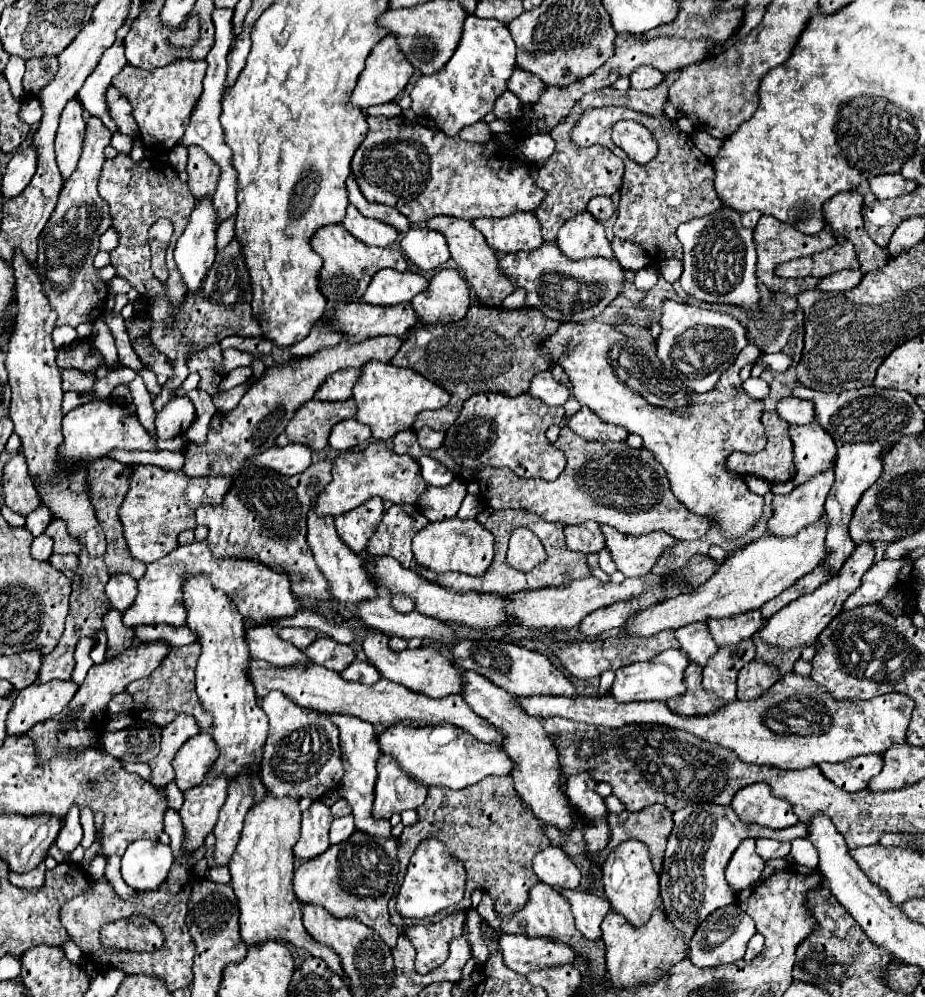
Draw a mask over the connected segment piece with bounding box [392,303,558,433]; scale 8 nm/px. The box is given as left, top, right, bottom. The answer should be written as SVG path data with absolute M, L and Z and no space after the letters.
M474 303L466 317L456 323L418 323L410 329L404 345L394 355L392 365L408 367L424 375L432 383L440 385L450 393L450 403L438 411L422 411L412 423L412 431L430 427L436 431L446 431L460 415L462 403L474 393L490 391L504 395L522 395L528 389L530 377L534 373L550 367L550 359L536 349L536 345L554 329L556 321L550 321L542 311L524 307L524 309L502 309L502 307L484 307Z

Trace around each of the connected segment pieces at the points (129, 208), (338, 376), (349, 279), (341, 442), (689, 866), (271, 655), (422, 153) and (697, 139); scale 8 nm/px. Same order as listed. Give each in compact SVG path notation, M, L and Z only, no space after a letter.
M118 153L114 159L106 159L104 161L104 169L102 169L102 175L100 175L100 181L98 181L98 193L100 197L110 205L110 217L112 217L112 227L116 229L120 241L118 241L118 247L110 251L110 265L116 269L116 275L118 277L124 277L130 281L132 289L138 291L140 297L154 297L154 295L166 295L168 301L170 301L170 307L172 307L172 317L174 317L174 311L182 307L182 301L186 297L186 287L182 285L182 279L178 277L178 269L174 265L174 279L168 279L166 283L160 283L152 271L150 271L150 247L148 247L148 229L150 229L150 223L154 223L158 217L166 217L174 223L174 245L178 241L178 237L182 235L182 231L186 229L188 221L190 221L190 213L196 205L196 199L190 195L190 191L186 189L186 183L182 183L178 179L178 173L168 165L168 163L158 163L152 159L142 159L142 161L132 161L130 155L126 153Z
M344 369L338 371L334 375L328 377L328 381L324 381L324 385L318 389L316 399L318 401L346 401L352 397L352 387L354 381L358 379L356 369Z
M328 225L316 231L316 235L312 237L312 247L324 259L324 267L320 271L320 287L324 297L332 303L360 301L372 275L380 269L386 267L392 267L396 271L408 269L408 261L404 259L402 251L392 247L368 247L358 239L354 239L342 225L332 225L332 227Z
M346 419L346 421L334 425L328 443L336 451L348 451L348 449L360 445L362 441L366 441L368 437L370 437L370 427L362 425L356 419Z
M700 803L688 805L674 813L674 829L666 847L666 857L660 875L660 899L662 911L668 923L680 931L682 941L688 945L698 925L714 913L718 907L736 903L736 893L728 887L724 879L724 869L736 851L736 847L748 837L768 837L778 841L792 841L796 837L806 837L806 827L796 823L794 827L772 831L760 825L746 825L738 821L730 807Z
M262 625L262 629L248 629L248 645L250 657L268 661L274 667L294 667L296 663L306 665L310 659L290 645L282 641L272 625Z
M366 117L370 131L352 159L352 175L368 201L384 203L404 213L412 223L428 221L434 215L450 215L462 219L478 217L510 217L518 211L534 213L546 199L546 191L534 185L528 167L518 159L482 159L482 145L468 143L458 137L446 137L442 131L432 131L420 123L406 123L402 117Z
M694 131L692 135L690 135L690 139L692 139L692 143L706 155L706 157L710 157L710 159L714 159L716 157L716 153L718 153L718 149L720 149L720 139L712 139L708 133L702 133L702 131Z

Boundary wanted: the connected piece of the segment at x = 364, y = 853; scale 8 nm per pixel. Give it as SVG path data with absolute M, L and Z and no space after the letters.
M356 829L350 839L330 845L322 855L302 863L294 871L292 887L302 905L322 905L334 917L354 917L372 927L388 947L394 947L398 929L390 923L388 901L394 895L396 875L396 839L374 839Z

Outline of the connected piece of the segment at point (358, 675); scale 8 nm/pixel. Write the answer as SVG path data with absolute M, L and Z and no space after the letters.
M366 661L350 663L344 671L340 671L340 675L346 681L356 681L356 683L364 683L364 685L372 685L374 681L380 679L380 673Z

